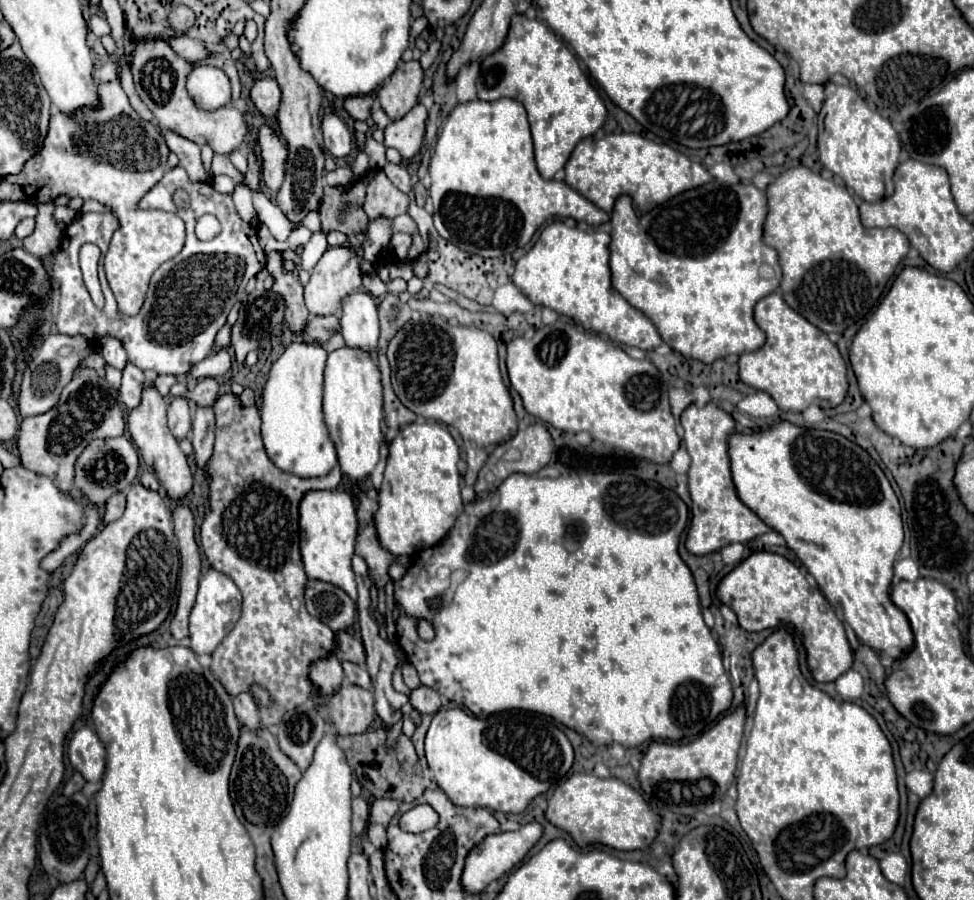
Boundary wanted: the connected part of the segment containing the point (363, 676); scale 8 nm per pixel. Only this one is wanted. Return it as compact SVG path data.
M343 663L343 671L345 671L345 677L347 677L349 683L353 683L357 687L363 687L363 689L371 689L373 687L367 669L361 669L355 663Z

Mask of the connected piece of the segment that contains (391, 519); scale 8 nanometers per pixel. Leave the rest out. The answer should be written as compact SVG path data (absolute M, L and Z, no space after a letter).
M411 423L389 445L389 463L379 489L375 525L381 545L393 555L413 555L437 545L463 511L459 487L459 447L437 423Z

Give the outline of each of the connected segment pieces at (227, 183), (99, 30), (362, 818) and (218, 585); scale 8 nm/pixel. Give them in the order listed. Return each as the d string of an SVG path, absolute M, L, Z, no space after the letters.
M226 175L215 176L211 180L211 184L213 184L213 188L219 193L231 195L235 189L234 181L231 181L231 178Z
M92 15L88 20L88 29L98 38L111 34L111 29L106 19Z
M353 799L353 833L359 837L369 821L369 805L365 799Z
M209 569L199 583L199 593L197 593L197 603L191 611L191 627L189 627L189 639L191 639L191 649L197 655L211 655L215 651L215 647L223 641L223 637L235 627L235 623L241 617L241 591L239 587L233 583L233 579L229 579L229 575L217 571L217 569Z

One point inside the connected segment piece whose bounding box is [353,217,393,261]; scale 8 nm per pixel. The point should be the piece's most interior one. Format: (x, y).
(374, 242)

